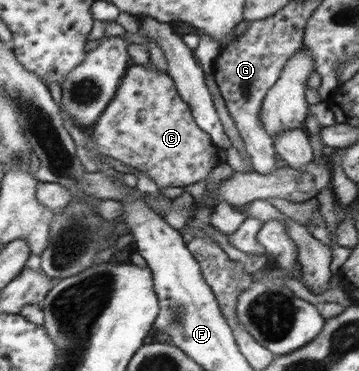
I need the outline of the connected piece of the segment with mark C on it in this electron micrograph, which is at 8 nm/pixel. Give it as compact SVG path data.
M143 65L129 67L117 87L115 97L92 126L98 150L105 156L119 159L125 165L147 174L157 183L159 189L168 185L190 188L193 191L203 189L205 179L217 166L213 163L213 152L217 150L217 145L212 141L211 135L196 124L187 104L188 102L179 97L170 75L163 75L163 72Z

